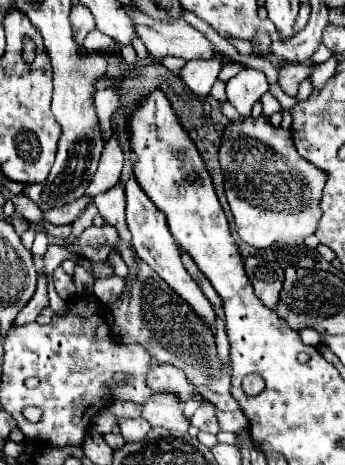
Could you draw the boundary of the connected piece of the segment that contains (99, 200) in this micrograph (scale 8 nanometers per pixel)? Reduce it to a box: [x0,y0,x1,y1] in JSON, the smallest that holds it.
[95,183,129,243]

